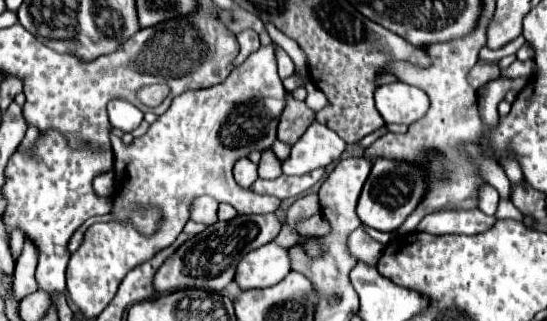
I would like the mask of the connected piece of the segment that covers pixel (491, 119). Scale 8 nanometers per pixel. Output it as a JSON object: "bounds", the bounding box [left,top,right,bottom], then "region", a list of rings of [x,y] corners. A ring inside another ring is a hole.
{"bounds":[479,77,529,127],"region":[[[499,77],[491,83],[487,83],[483,89],[483,95],[479,99],[479,115],[483,115],[483,123],[487,127],[495,127],[499,123],[499,113],[497,105],[503,101],[507,91],[515,90],[520,92],[527,83],[529,78],[505,79]]]}

